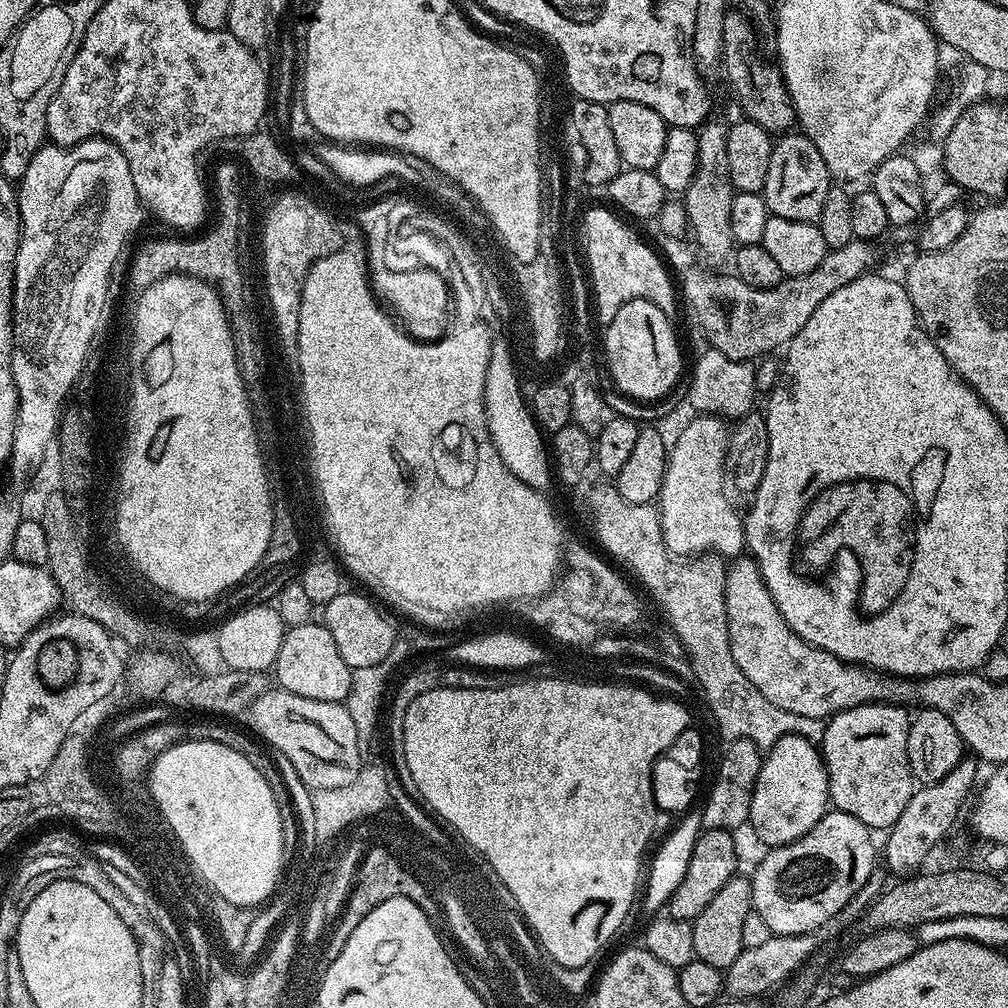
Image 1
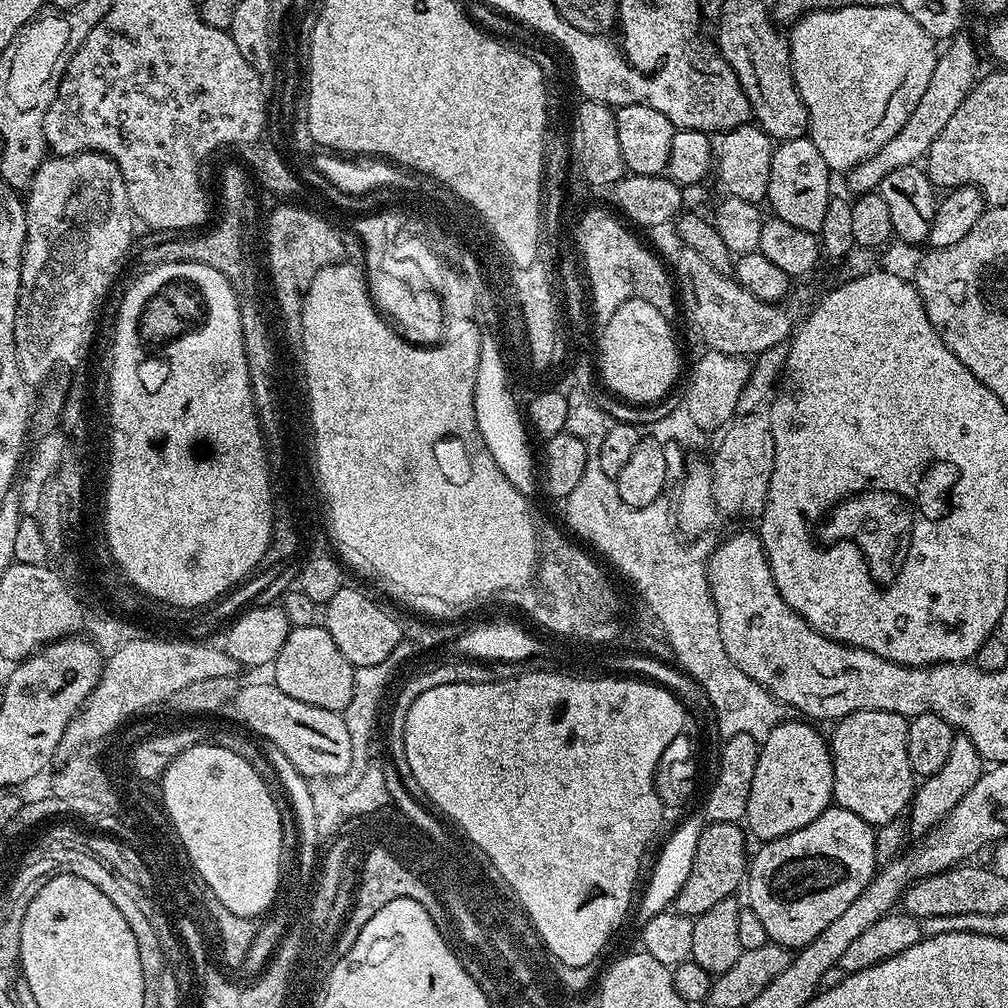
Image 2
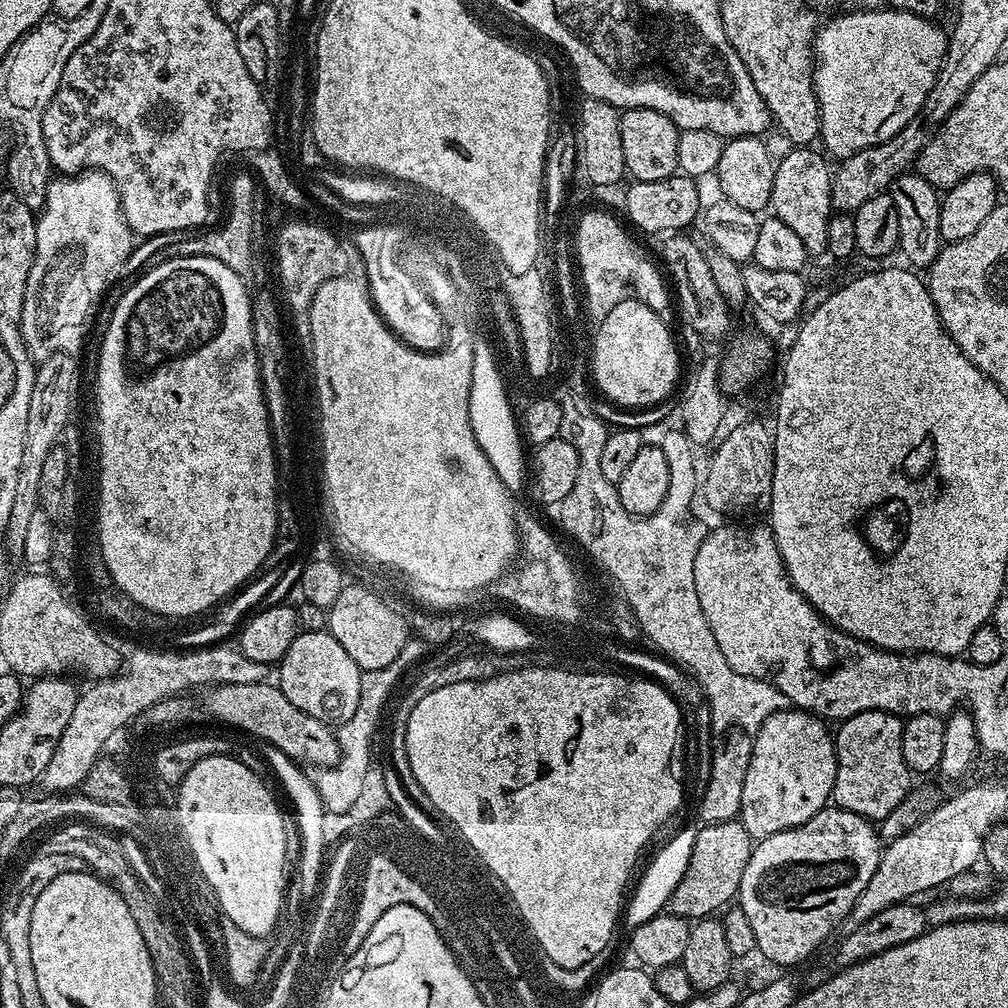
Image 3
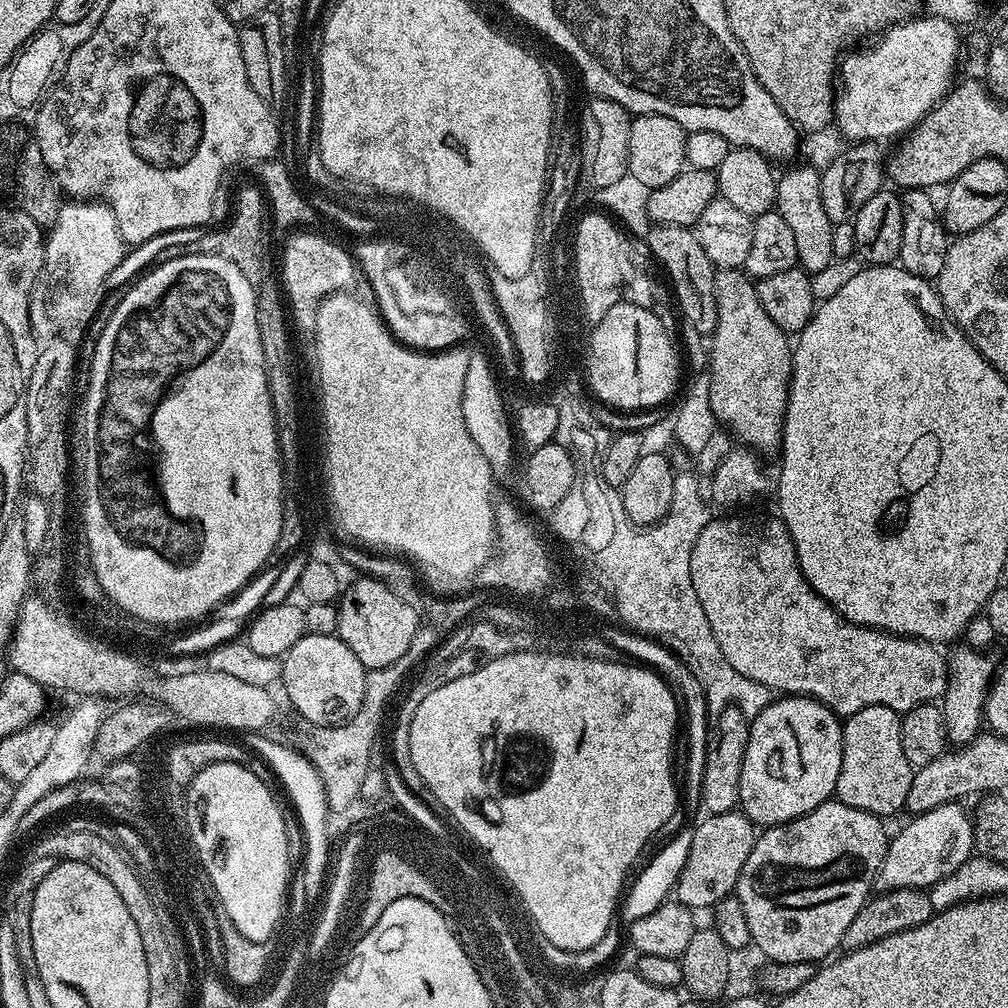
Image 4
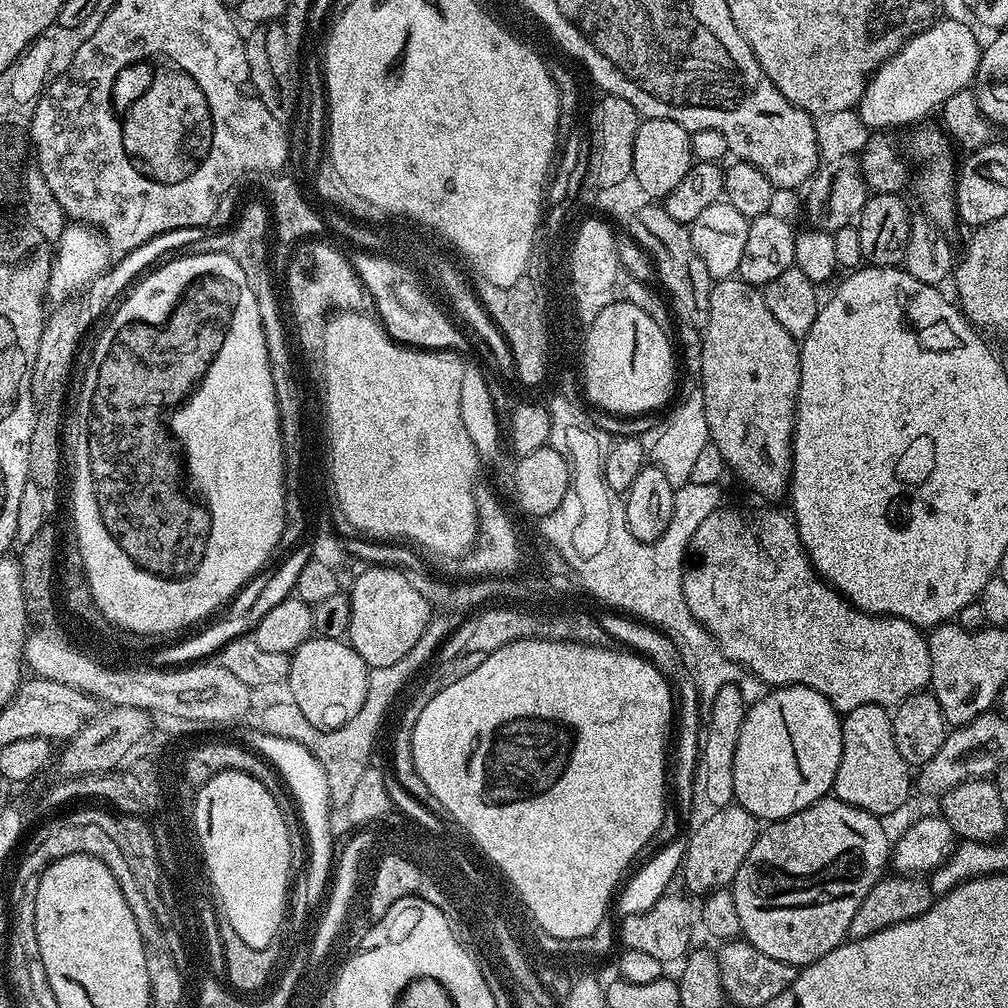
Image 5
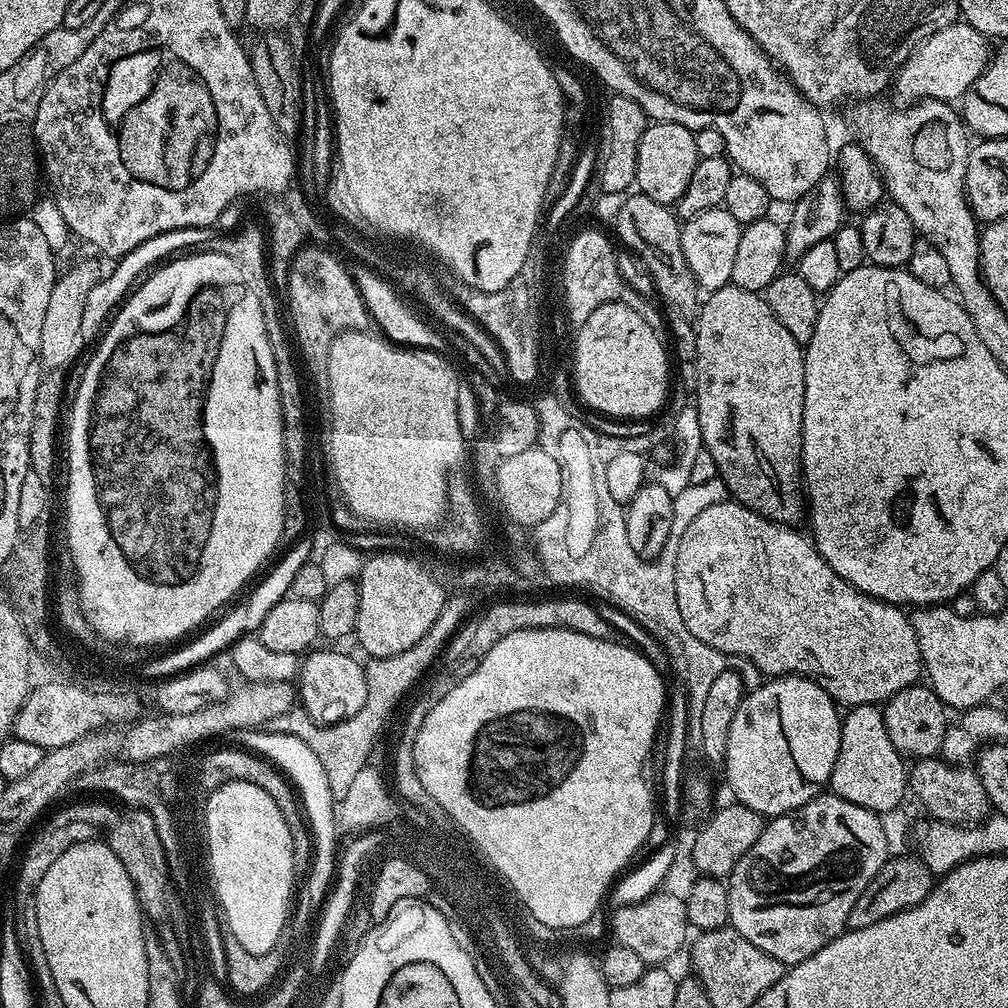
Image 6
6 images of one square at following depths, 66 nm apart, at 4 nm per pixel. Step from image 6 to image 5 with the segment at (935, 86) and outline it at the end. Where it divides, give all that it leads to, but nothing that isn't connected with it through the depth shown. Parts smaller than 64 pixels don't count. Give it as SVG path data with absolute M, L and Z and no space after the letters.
M937 19L925 31L912 36L880 67L865 85L858 113L870 130L888 130L910 124L934 108L939 109L954 94L974 81L981 49L974 28L954 19Z

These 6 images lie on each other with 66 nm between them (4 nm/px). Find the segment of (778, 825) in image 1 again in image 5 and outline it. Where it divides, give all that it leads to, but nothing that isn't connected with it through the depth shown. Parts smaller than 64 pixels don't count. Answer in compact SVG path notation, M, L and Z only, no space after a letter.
M786 684L773 687L765 691L759 700L755 701L745 711L742 730L738 734L738 750L734 750L734 800L741 808L745 808L751 816L760 822L773 820L785 820L790 814L798 814L798 810L806 810L811 804L817 804L832 792L832 783L838 774L838 762L842 758L842 716L836 711L836 707L818 690L807 688L801 684Z

